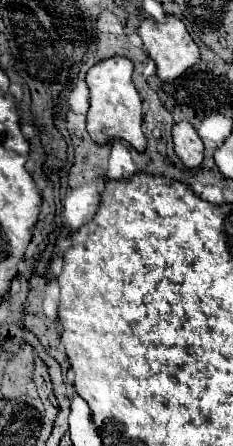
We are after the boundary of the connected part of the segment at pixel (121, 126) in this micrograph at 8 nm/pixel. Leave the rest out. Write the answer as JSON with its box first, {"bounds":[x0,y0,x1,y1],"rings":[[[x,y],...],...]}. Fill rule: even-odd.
{"bounds":[86,56,146,152],"rings":[[[110,56],[94,64],[86,74],[86,84],[90,88],[90,110],[88,118],[88,134],[94,142],[104,144],[104,136],[108,140],[126,140],[138,152],[146,148],[146,138],[142,132],[142,100],[132,84],[132,62],[122,56]]]}

